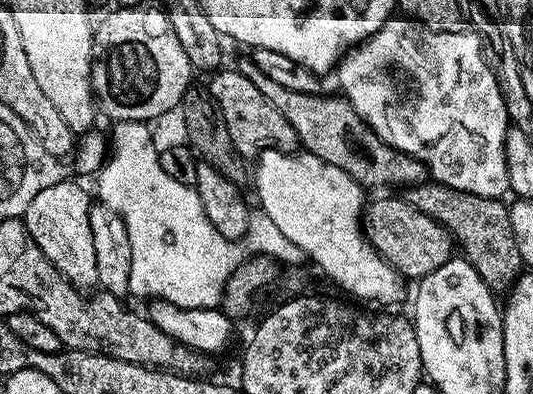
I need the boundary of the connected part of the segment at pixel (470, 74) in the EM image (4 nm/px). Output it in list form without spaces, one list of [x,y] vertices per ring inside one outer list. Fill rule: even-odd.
[[[392,18],[387,20],[377,34],[373,34],[362,44],[358,45],[346,58],[340,59],[333,69],[333,77],[339,83],[338,91],[353,106],[353,110],[363,119],[371,131],[376,132],[383,142],[397,152],[404,152],[407,156],[419,160],[427,167],[428,177],[436,184],[444,184],[453,190],[461,190],[469,194],[477,194],[481,198],[493,198],[498,200],[508,195],[511,183],[509,182],[509,170],[507,169],[507,132],[509,121],[505,110],[505,98],[501,98],[501,90],[497,86],[497,78],[493,70],[485,62],[483,47],[479,42],[479,36],[473,30],[462,32],[434,32],[416,20],[410,18]]]

